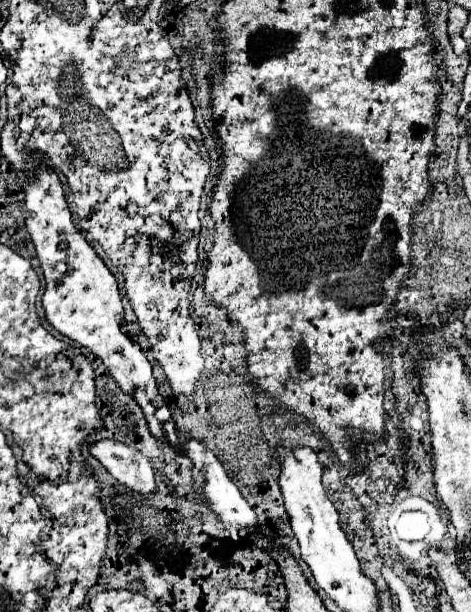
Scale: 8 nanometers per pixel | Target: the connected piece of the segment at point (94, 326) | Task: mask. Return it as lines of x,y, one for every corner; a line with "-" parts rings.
41,165
33,181
27,183
23,189
25,189
25,211
23,211
25,225
33,239
37,259
41,261
41,269
45,275
43,309
47,321
61,335
73,339
75,343
81,343
97,359
101,359
107,367
107,373
117,381
119,389
131,395
137,401
137,405
143,409
153,437
165,441
173,451
179,451
181,449
179,433
175,421
171,419
165,399
159,395
155,387
151,363
145,357
139,343
133,341
123,331
123,307
117,289
117,279
97,257
97,253
85,241
85,237
75,229
59,177
51,169

